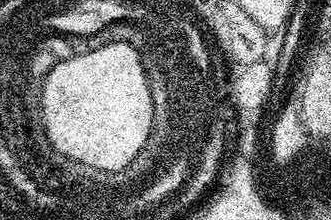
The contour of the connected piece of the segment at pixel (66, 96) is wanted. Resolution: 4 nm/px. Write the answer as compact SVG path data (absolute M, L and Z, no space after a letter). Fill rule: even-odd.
M108 41L95 47L96 50L87 50L84 54L75 52L71 59L57 64L41 82L40 97L47 113L47 130L51 134L51 142L55 142L59 150L67 150L67 154L83 158L83 162L91 162L91 166L119 168L121 160L127 159L129 152L137 148L141 125L150 115L151 102L145 100L150 86L138 52L126 41Z

